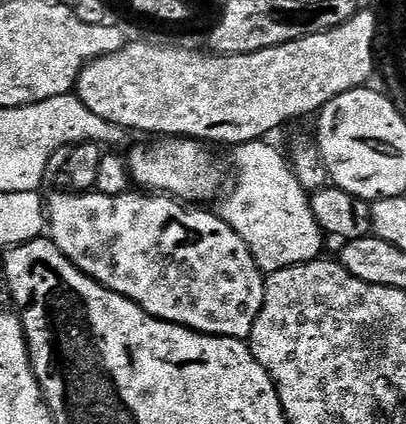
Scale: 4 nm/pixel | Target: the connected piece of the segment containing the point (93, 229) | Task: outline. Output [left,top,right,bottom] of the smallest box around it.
[47,193,266,340]

